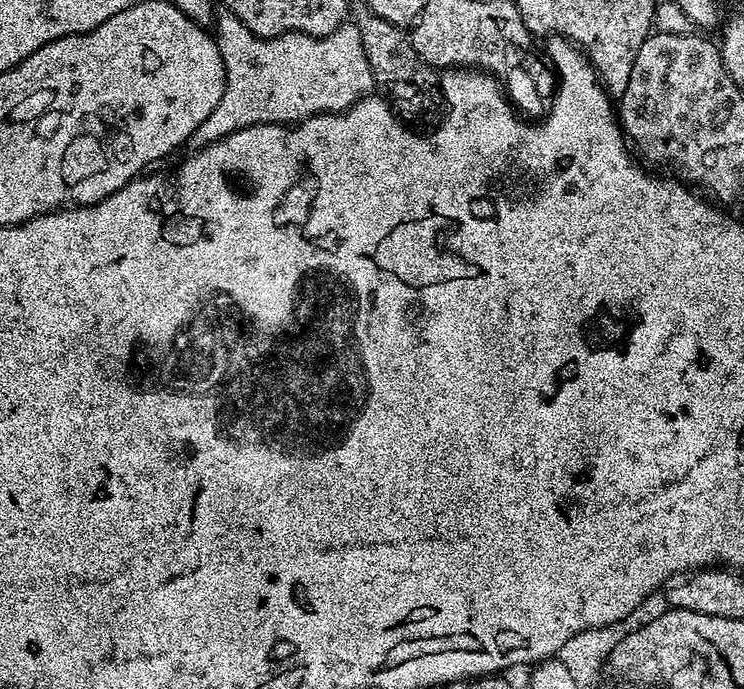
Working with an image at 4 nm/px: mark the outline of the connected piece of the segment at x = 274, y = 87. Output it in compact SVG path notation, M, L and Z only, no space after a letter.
M224 10L215 17L214 35L216 45L222 54L222 62L226 70L226 90L214 106L214 114L194 130L190 141L193 149L204 148L221 140L224 136L234 134L246 126L255 124L295 125L309 116L317 116L320 112L344 112L350 105L373 91L374 81L370 62L366 62L366 54L362 50L362 38L358 34L355 23L345 22L338 30L328 36L307 36L301 32L283 32L280 36L256 36L243 24L237 16Z

